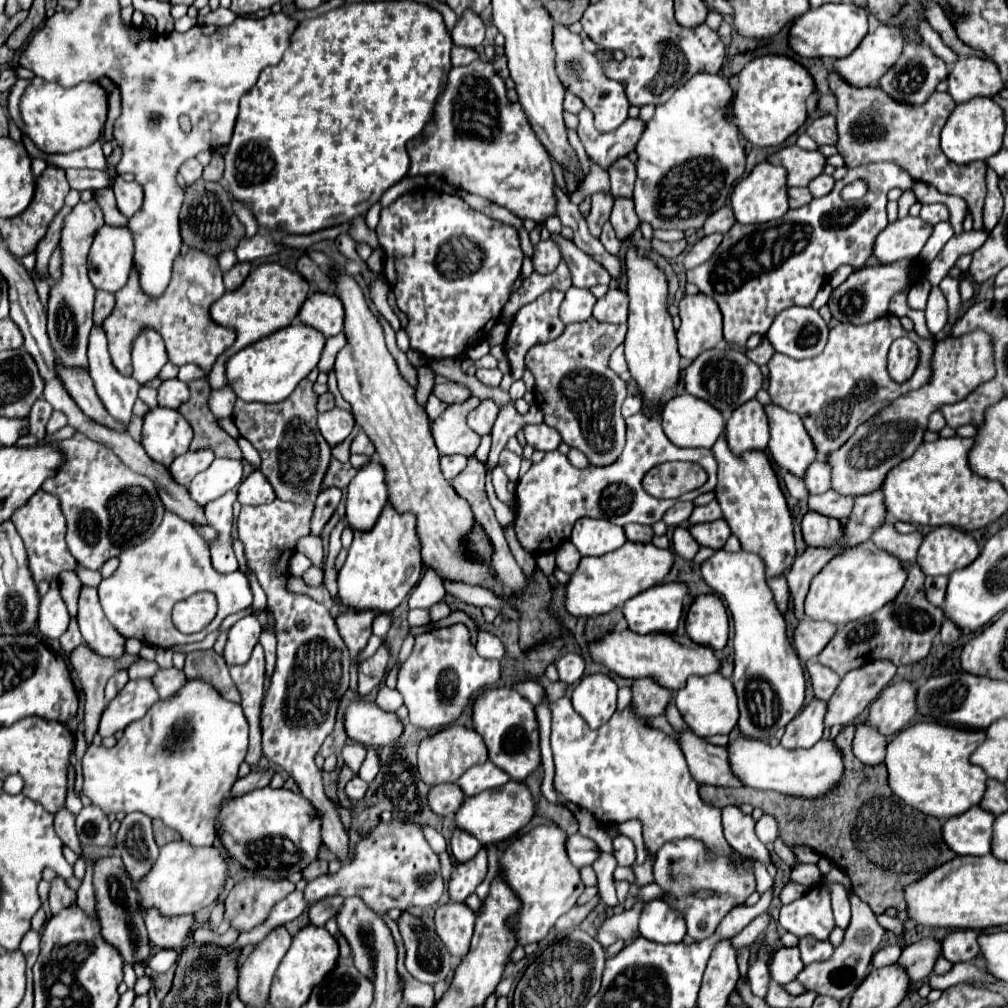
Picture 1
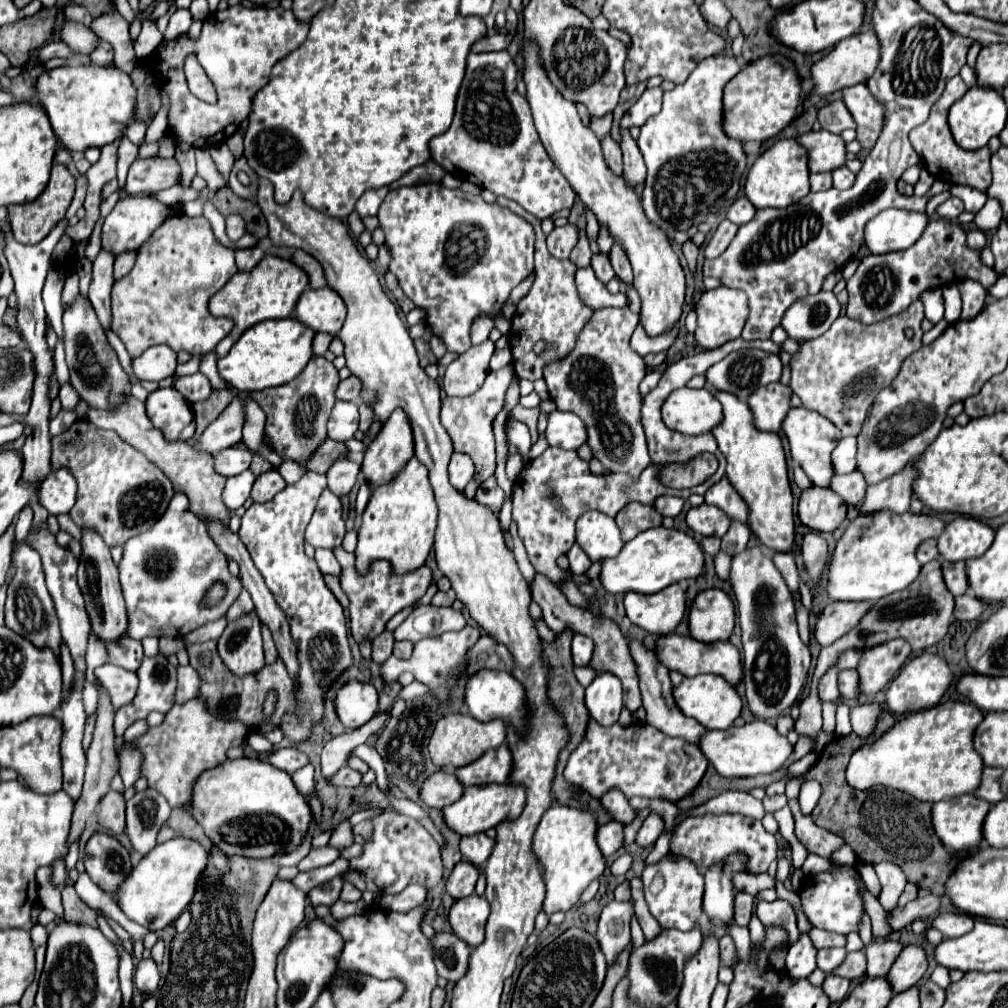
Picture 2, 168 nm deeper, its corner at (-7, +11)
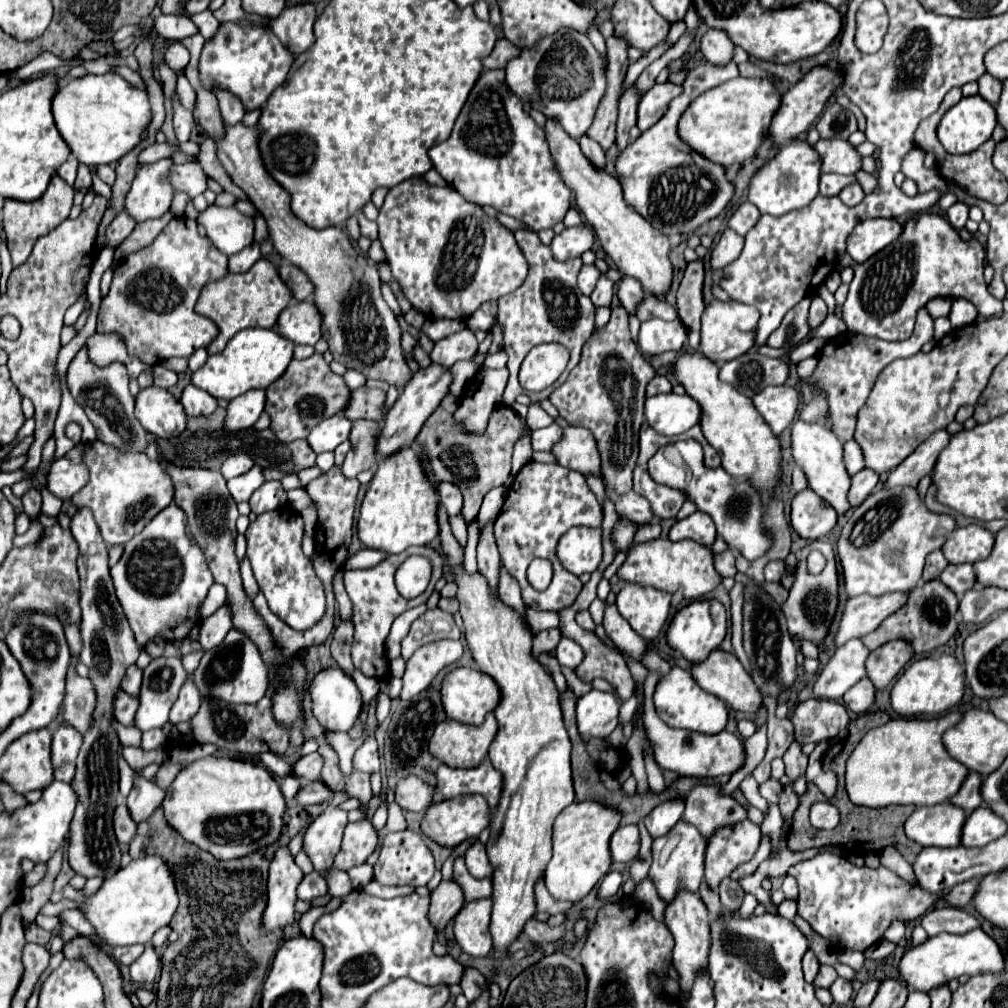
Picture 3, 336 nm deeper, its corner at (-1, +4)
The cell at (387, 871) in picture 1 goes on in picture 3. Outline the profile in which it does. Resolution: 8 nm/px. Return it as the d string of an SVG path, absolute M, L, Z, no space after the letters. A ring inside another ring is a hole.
M404 830L404 832L392 832L386 834L382 838L382 848L380 848L380 856L378 862L374 864L374 880L382 886L426 886L428 880L434 876L436 868L434 868L434 858L432 852L428 850L428 846L422 842L422 838L412 832L412 830Z

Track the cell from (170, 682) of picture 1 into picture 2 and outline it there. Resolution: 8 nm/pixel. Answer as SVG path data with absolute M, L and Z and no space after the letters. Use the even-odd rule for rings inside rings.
M190 665L178 667L178 691L176 691L176 703L182 705L190 699L196 699L200 695L200 677L196 669Z

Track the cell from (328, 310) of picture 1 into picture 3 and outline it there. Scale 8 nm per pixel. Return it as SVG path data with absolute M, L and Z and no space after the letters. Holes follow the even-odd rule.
M310 300L290 302L278 316L278 332L294 344L314 346L322 338L322 312Z

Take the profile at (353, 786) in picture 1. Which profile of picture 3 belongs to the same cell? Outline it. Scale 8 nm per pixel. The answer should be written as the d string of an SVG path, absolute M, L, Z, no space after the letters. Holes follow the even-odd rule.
M314 780L314 782L304 782L296 800L300 804L320 804L332 798L332 792L322 784L322 780Z

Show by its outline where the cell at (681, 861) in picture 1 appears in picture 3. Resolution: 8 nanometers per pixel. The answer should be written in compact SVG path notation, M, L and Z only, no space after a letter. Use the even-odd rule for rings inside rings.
M696 786L686 798L686 810L682 820L696 826L706 838L714 836L720 828L738 824L748 818L748 812L730 796L720 796L718 786Z

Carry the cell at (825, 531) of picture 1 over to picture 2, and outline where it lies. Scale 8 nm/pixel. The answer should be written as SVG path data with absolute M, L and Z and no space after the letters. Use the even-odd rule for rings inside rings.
M810 487L802 491L798 501L798 517L802 525L818 533L832 533L846 519L846 503L832 489Z

